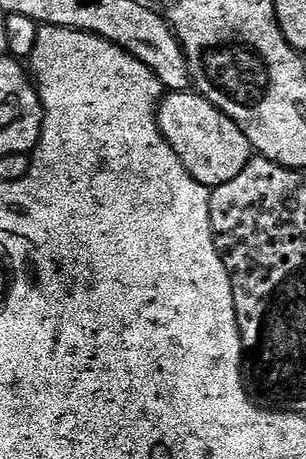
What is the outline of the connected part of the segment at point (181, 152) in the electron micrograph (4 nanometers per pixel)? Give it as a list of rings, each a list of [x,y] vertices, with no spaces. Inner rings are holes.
[[[196,92],[166,93],[160,99],[157,119],[165,139],[171,144],[171,148],[175,148],[175,156],[179,156],[179,160],[183,160],[183,168],[187,168],[187,172],[191,172],[191,176],[204,186],[212,188],[227,184],[227,180],[235,180],[235,176],[239,176],[239,172],[243,172],[243,168],[247,168],[247,164],[255,156],[253,145],[247,140],[247,136],[239,128],[239,124],[235,124],[235,120],[231,120],[223,111],[215,108],[215,104],[211,104],[203,94]]]

